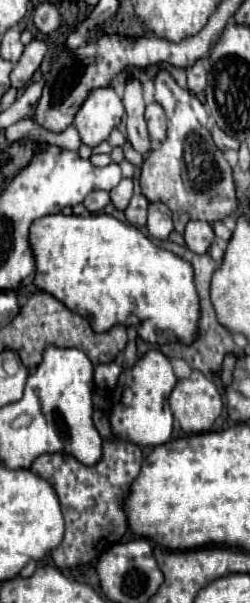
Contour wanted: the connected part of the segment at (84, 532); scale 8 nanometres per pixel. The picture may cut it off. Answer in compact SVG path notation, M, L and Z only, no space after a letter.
M94 408L92 420L96 424L96 430L102 436L102 458L94 466L80 464L70 454L42 454L34 460L32 472L46 482L52 484L52 488L58 494L60 508L66 520L66 532L62 538L62 544L50 552L54 564L58 568L72 568L78 564L88 564L98 560L100 552L114 542L120 542L128 534L126 514L122 512L122 498L128 494L130 484L140 474L142 466L142 450L140 446L132 442L118 440L112 430L108 418L104 418L100 408Z

